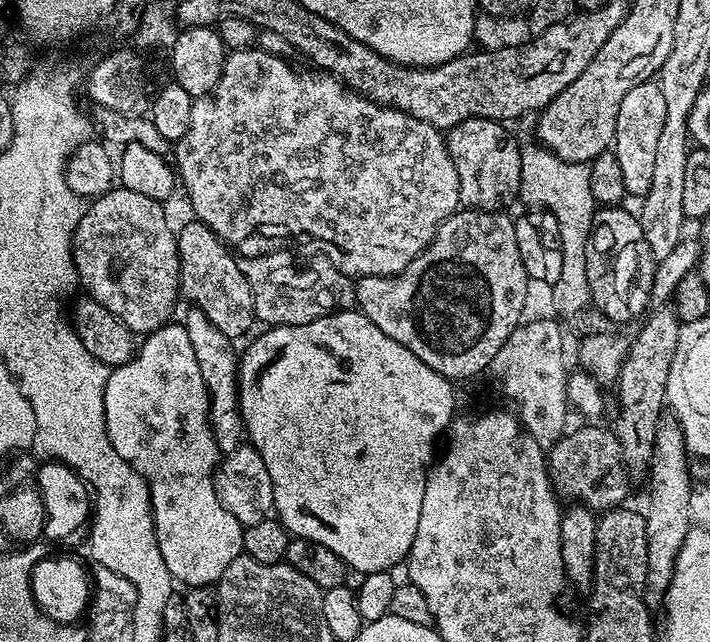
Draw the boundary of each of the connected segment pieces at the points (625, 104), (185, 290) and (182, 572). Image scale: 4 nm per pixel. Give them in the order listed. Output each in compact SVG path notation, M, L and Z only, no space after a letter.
M647 80L638 86L634 86L634 90L629 90L626 98L622 98L622 106L618 109L614 153L616 152L616 164L620 167L620 180L624 183L624 188L630 195L643 198L651 190L654 178L658 175L656 159L660 156L660 139L664 135L666 135L666 101L662 98L659 83Z
M190 220L177 231L179 246L180 289L191 305L202 310L210 322L231 340L238 340L256 319L253 294L246 276L231 249L204 223Z
M169 322L147 333L139 341L132 360L115 365L109 371L104 395L104 421L114 450L130 461L148 482L158 550L162 550L162 562L166 562L166 570L173 581L180 583L181 580L196 588L203 584L215 585L222 574L226 574L226 566L244 552L246 528L239 518L222 506L222 502L218 502L216 469L222 453L212 433L208 387L183 323Z

